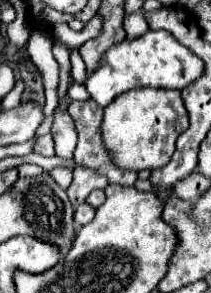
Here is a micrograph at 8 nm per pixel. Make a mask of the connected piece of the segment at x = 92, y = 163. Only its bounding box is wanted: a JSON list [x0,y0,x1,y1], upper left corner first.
[71,101,137,187]

